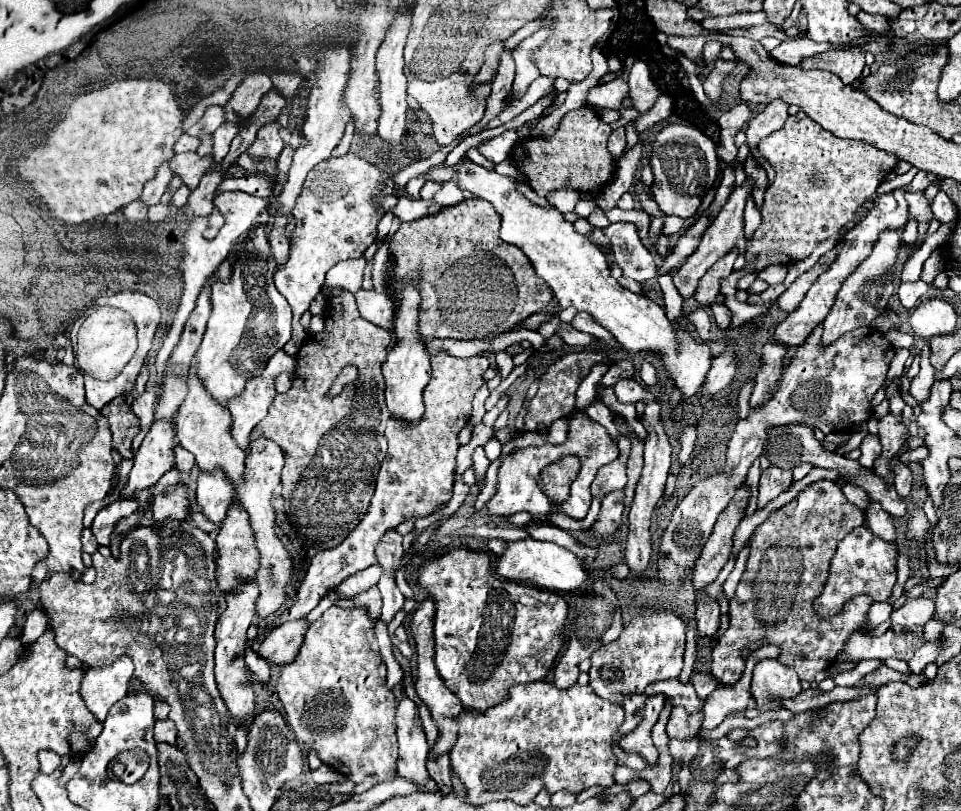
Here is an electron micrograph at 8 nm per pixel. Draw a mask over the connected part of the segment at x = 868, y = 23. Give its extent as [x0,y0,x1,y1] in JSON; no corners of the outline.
[856,12,888,34]

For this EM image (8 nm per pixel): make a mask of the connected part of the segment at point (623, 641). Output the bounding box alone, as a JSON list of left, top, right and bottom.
[590,606,686,704]

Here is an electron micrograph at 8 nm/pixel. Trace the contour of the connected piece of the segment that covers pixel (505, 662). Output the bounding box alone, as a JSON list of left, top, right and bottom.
[418,548,568,712]

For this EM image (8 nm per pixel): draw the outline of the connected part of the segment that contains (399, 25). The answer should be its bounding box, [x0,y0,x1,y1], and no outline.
[376,4,412,144]

